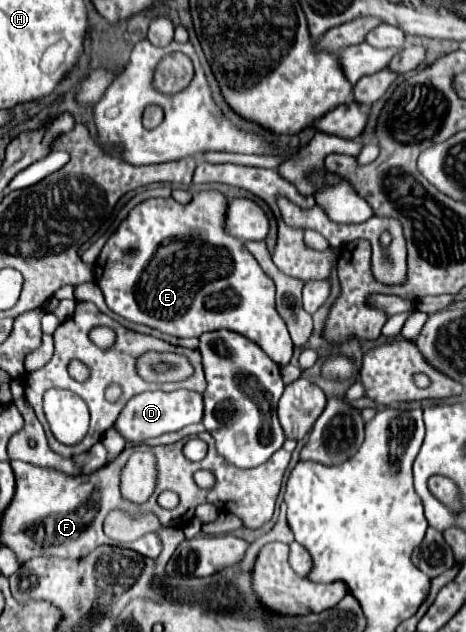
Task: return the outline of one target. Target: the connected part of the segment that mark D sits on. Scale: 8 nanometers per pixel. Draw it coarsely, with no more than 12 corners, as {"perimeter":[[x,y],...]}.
{"perimeter":[[145,391],[115,421],[141,443],[203,419],[195,391]]}

